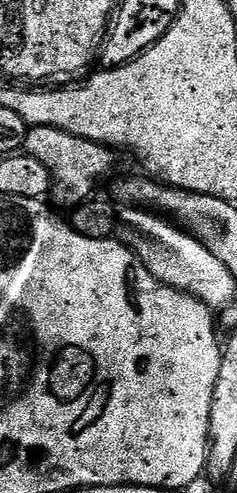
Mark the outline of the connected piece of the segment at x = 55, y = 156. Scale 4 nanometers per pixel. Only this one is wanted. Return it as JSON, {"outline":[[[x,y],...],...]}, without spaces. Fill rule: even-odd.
{"outline":[[[29,126],[22,151],[46,165],[46,169],[52,174],[51,202],[57,208],[65,209],[71,209],[93,198],[95,191],[92,190],[111,173],[118,158],[113,148],[86,141],[86,137],[74,137],[74,133],[66,133],[53,127]]]}

